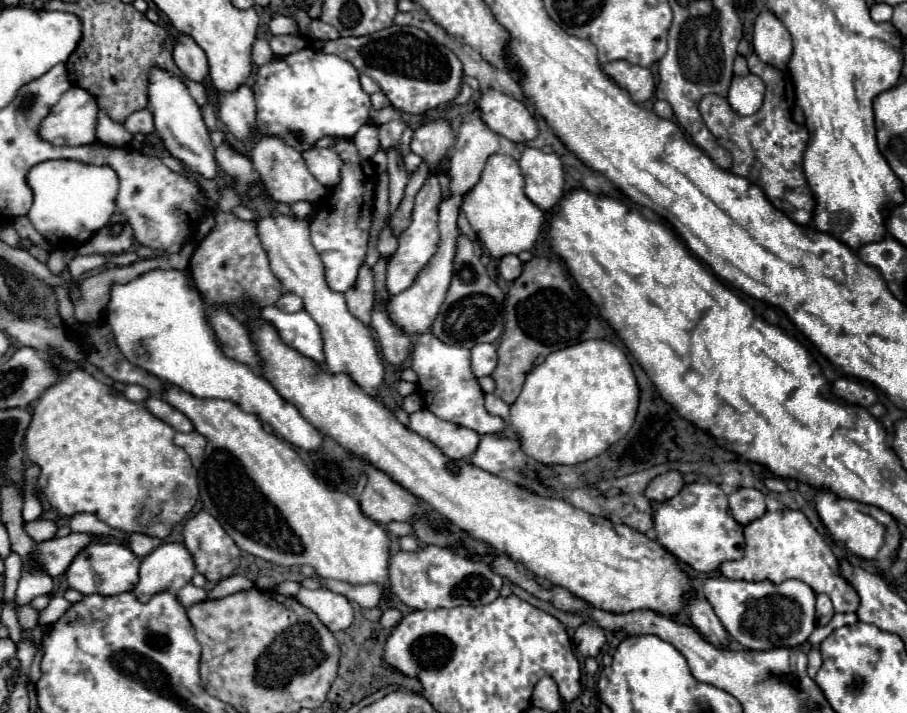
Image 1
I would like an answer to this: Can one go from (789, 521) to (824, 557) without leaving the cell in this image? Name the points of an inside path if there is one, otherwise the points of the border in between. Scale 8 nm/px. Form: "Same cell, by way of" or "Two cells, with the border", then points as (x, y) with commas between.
Same cell, by way of (793, 532), (817, 540)

